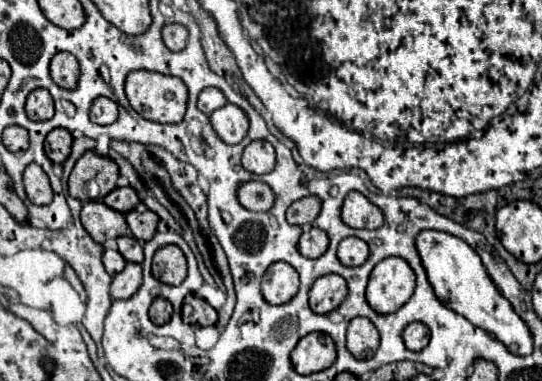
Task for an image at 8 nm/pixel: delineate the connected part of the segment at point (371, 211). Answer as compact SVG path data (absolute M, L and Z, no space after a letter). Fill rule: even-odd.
M349 192L347 194L347 198L343 202L343 208L341 208L341 220L349 228L367 228L367 230L375 230L385 222L381 210L377 206L373 206L359 192Z

